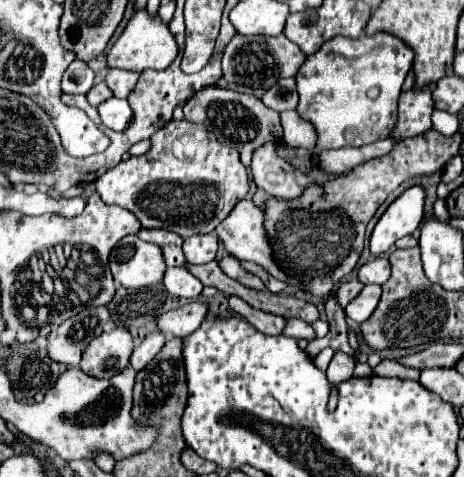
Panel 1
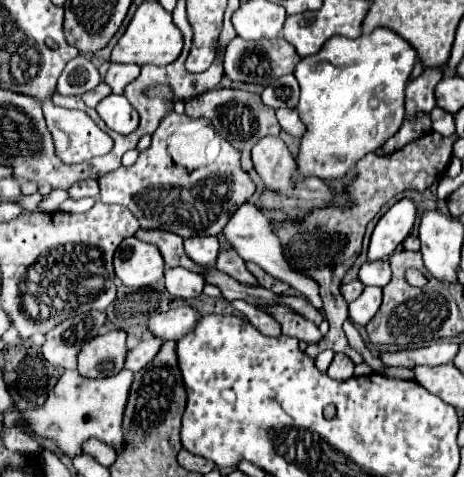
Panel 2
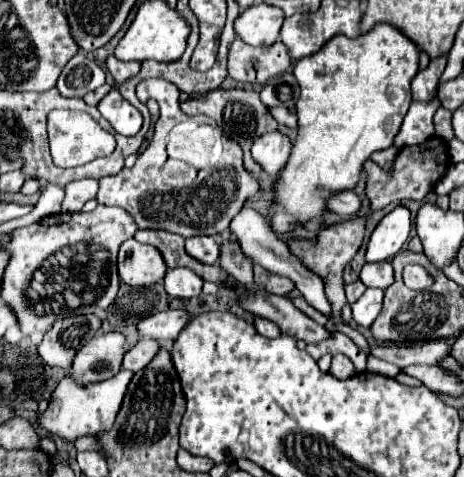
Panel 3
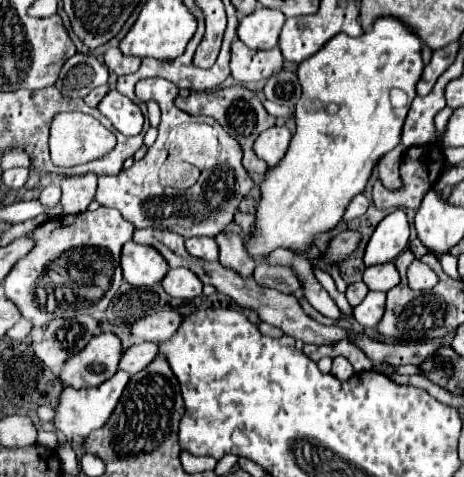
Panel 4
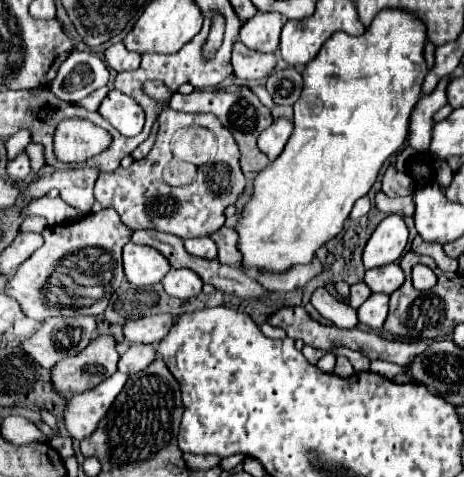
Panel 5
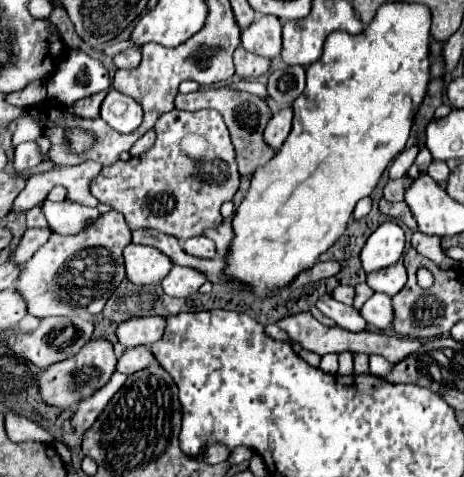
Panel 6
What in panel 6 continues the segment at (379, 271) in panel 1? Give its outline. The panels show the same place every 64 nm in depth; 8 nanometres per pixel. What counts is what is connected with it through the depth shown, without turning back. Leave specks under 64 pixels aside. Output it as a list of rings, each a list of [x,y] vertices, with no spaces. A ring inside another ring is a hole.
[[[402,260],[398,264],[394,264],[394,266],[388,266],[384,270],[376,270],[372,274],[368,274],[366,284],[374,292],[384,292],[388,296],[398,294],[406,284],[406,268],[404,268]]]

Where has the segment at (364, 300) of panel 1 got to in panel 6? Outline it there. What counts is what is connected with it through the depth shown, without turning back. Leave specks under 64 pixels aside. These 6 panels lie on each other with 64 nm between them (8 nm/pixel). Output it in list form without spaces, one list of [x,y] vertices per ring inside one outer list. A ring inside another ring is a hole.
[[[374,294],[370,300],[366,300],[360,314],[368,320],[368,324],[372,328],[378,328],[378,330],[390,328],[392,320],[394,320],[394,308],[392,308],[390,296]]]

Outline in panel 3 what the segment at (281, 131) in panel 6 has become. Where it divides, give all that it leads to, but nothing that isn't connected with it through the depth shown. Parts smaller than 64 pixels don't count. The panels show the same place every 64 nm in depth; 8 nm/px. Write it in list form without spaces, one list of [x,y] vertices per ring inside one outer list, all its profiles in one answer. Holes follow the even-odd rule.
[[[276,130],[276,132],[268,132],[256,138],[252,146],[252,156],[264,168],[264,172],[268,172],[274,178],[288,162],[290,148],[292,148],[290,138]]]

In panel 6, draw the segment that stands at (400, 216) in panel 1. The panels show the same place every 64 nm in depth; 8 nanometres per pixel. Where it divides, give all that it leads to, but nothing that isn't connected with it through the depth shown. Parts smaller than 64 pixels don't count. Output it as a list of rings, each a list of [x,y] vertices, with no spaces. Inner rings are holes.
[[[392,220],[380,224],[374,230],[374,234],[366,240],[360,252],[360,260],[366,272],[374,272],[396,264],[402,252],[404,252],[404,230],[400,228],[400,224]]]

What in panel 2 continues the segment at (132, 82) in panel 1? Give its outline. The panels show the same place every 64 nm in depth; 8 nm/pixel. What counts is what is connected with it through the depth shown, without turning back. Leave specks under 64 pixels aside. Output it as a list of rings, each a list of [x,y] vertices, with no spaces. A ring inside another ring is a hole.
[[[110,64],[104,82],[112,88],[114,94],[122,94],[126,84],[130,84],[132,80],[136,80],[136,76],[140,74],[140,66],[132,66],[132,64]]]

